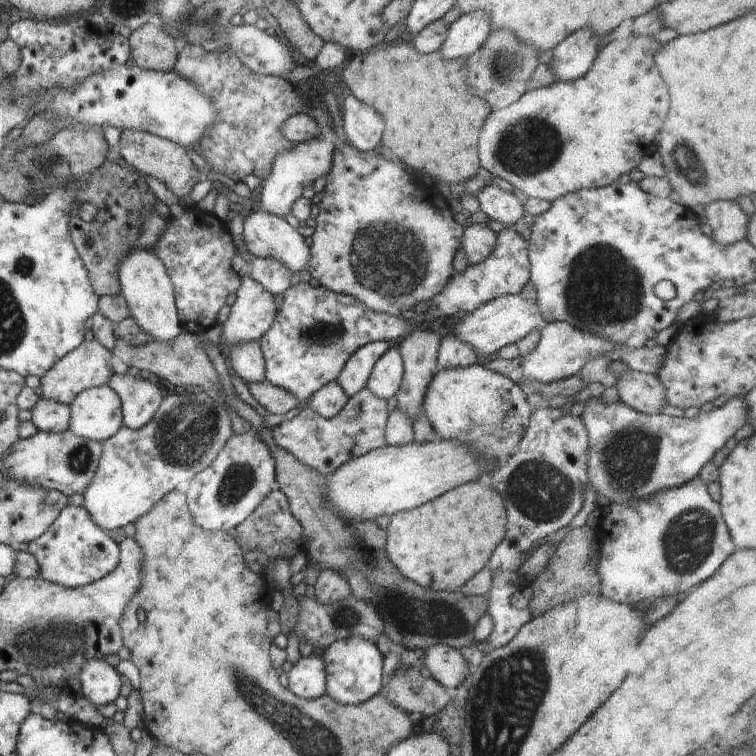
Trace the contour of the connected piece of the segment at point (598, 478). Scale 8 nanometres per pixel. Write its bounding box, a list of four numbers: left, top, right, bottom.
[581,396,748,504]

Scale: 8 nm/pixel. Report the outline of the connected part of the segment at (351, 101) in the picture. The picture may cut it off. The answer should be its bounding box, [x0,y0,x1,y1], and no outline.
[342,95,384,152]

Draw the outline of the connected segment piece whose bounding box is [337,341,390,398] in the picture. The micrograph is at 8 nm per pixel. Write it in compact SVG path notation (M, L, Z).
M375 341L351 354L337 379L346 396L350 398L367 387L374 364L389 349L388 341Z

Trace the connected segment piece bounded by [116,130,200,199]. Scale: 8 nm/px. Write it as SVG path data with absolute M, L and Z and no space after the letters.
M124 130L116 149L122 159L134 168L134 171L143 172L165 184L178 199L184 198L200 180L200 173L193 164L187 150L166 138L138 130Z

